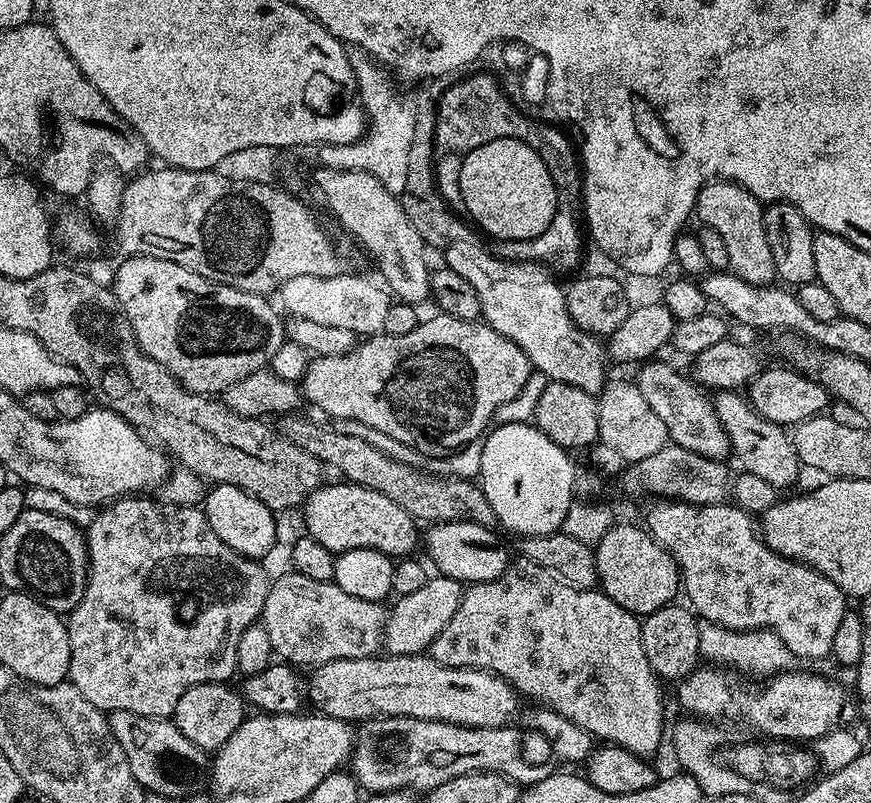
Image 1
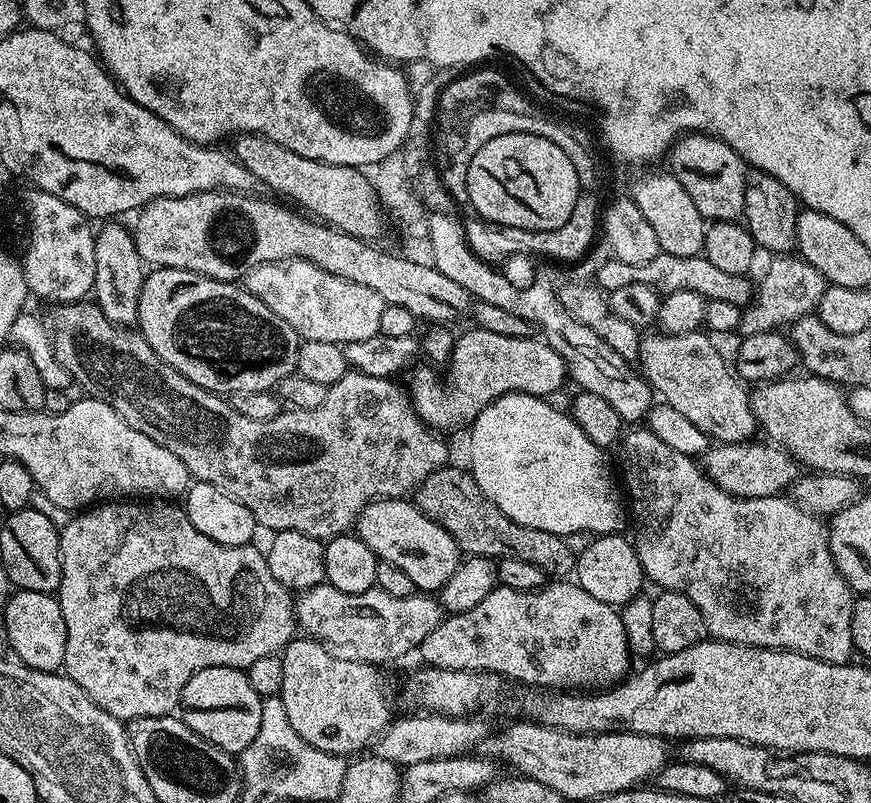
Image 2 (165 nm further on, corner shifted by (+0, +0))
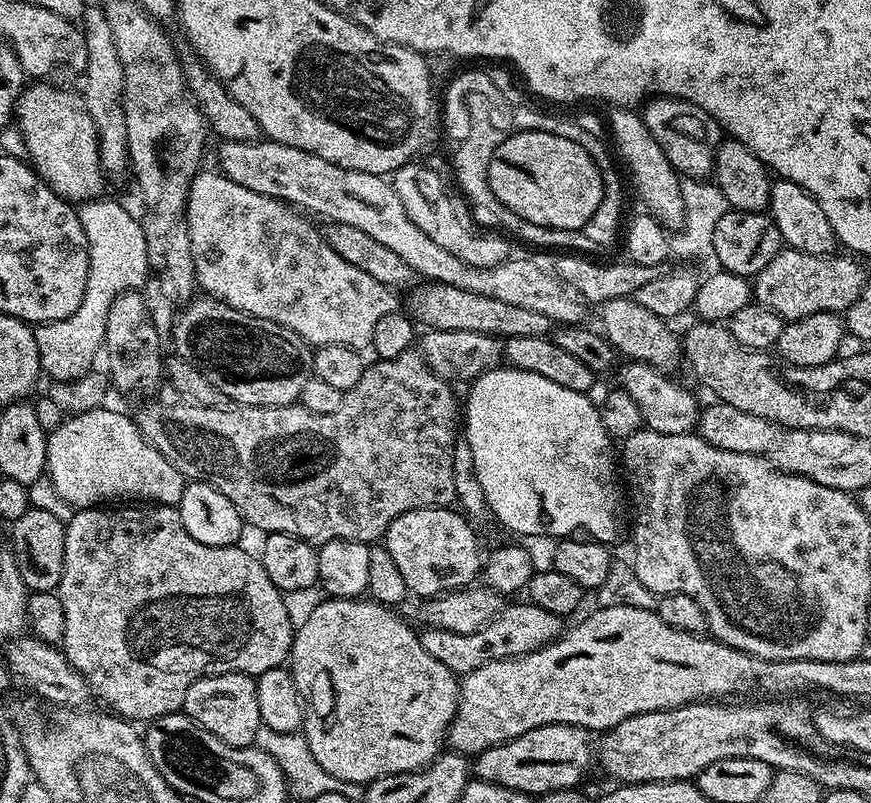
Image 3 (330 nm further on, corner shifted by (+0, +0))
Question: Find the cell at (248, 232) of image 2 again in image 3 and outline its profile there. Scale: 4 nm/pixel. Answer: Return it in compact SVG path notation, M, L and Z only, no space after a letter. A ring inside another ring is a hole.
M420 282L408 294L407 311L417 325L425 324L423 327L428 330L433 328L474 330L478 334L507 338L509 336L548 336L554 328L554 321L545 314L525 307L512 306L509 302L502 302L501 299L487 297L484 294L458 289L457 286Z

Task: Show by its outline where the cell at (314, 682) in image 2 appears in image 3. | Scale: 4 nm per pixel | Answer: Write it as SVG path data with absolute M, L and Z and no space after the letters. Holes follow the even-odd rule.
M324 598L321 604L316 604L309 610L308 617L301 624L299 621L292 637L290 671L294 678L294 686L300 695L300 701L304 704L303 736L309 743L315 761L326 770L327 774L332 774L334 778L340 779L344 786L350 786L350 784L367 786L373 780L383 776L393 776L403 772L419 772L440 755L446 744L448 727L456 713L460 697L460 685L457 677L449 668L442 666L442 662L438 662L438 658L433 658L423 648L417 629L412 629L396 612L399 611L371 598L353 598L351 600Z

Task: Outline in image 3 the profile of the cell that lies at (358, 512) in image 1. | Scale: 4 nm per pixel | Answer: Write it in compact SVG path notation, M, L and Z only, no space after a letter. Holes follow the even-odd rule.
M451 507L447 508L419 508L410 510L406 514L398 514L394 522L386 530L382 541L386 550L390 550L390 558L394 558L394 563L398 565L398 570L402 573L409 593L413 597L431 598L440 596L444 592L456 592L460 588L467 588L477 579L482 568L482 552L476 545L476 536L472 533L473 525L459 511Z

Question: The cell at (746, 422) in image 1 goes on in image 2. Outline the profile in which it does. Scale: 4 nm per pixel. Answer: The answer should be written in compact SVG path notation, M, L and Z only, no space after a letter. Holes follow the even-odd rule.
M703 331L673 336L655 335L645 335L641 339L638 361L653 393L689 422L694 422L694 426L698 426L713 441L742 444L753 439L758 425L752 413L749 391L738 379L729 361L727 364L723 354L712 345L713 337Z

